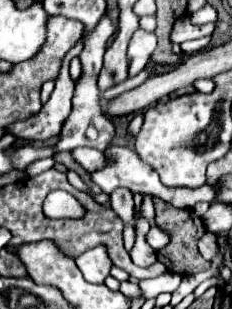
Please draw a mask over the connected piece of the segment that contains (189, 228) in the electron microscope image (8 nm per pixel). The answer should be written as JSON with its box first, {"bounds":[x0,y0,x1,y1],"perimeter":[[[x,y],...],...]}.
{"bounds":[153,197,209,275],"perimeter":[[[157,197],[153,199],[153,203],[155,203],[155,219],[157,219],[157,225],[171,235],[169,245],[163,247],[157,253],[157,259],[167,267],[167,271],[179,273],[179,275],[193,275],[193,273],[199,273],[199,271],[209,269],[209,261],[205,261],[201,257],[201,253],[197,251],[197,241],[207,231],[203,219],[199,215],[195,215],[195,211],[191,211],[191,209],[189,211],[177,211],[175,207],[169,207],[169,203],[165,203],[165,201],[157,199]]]}

